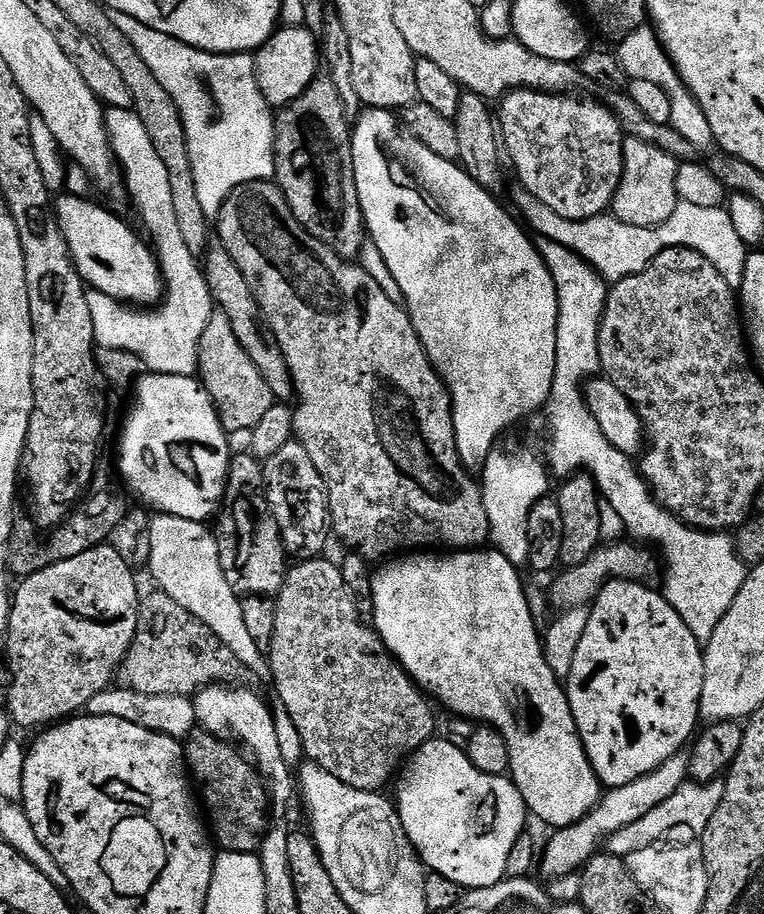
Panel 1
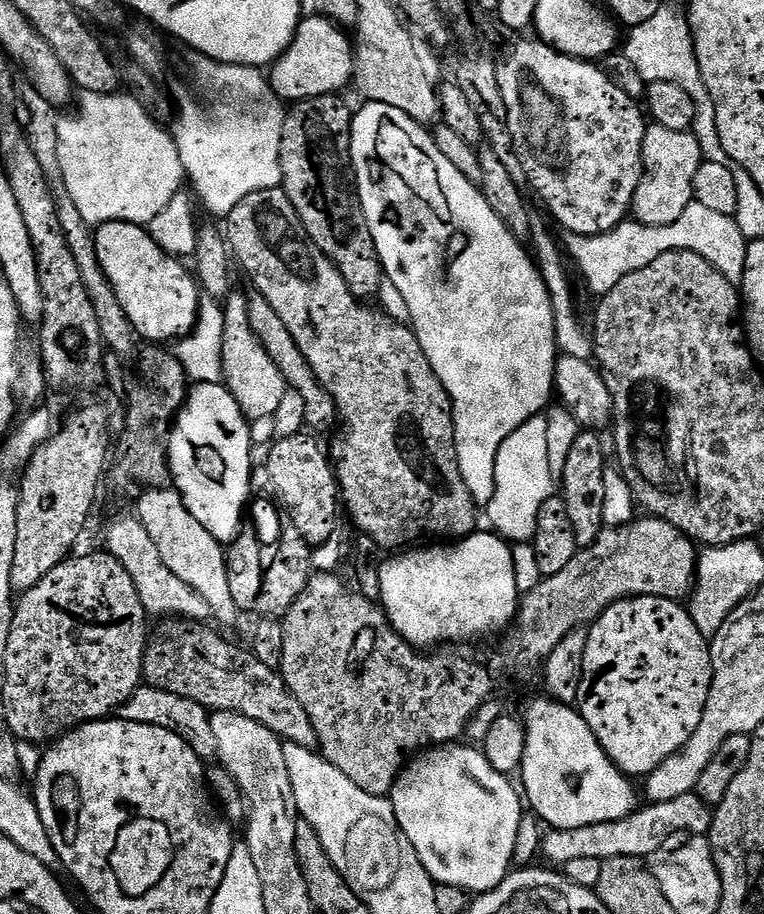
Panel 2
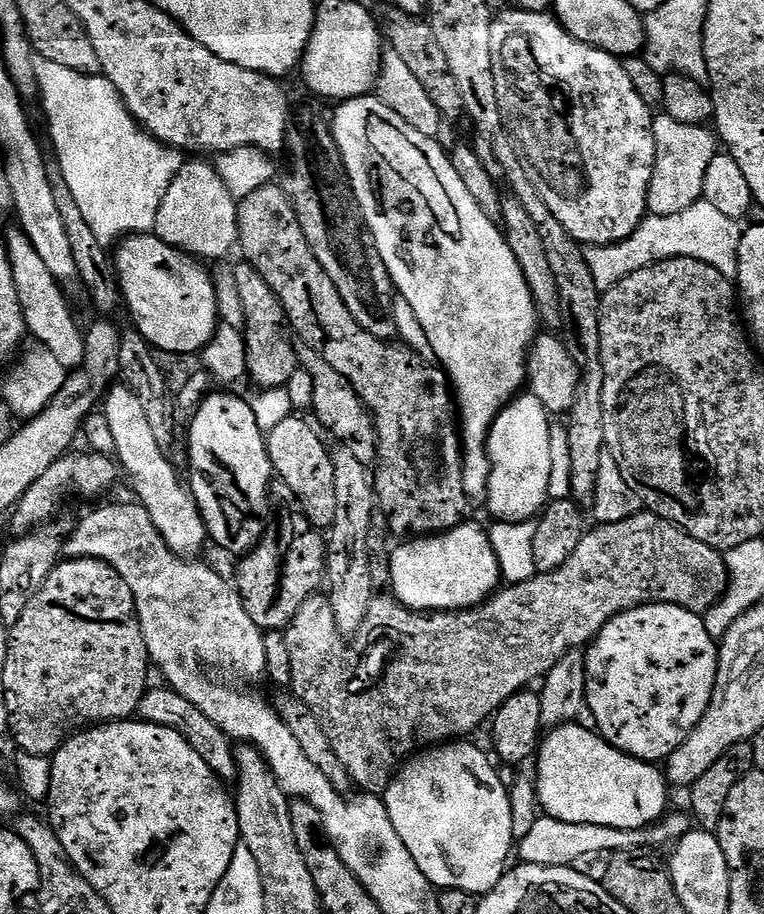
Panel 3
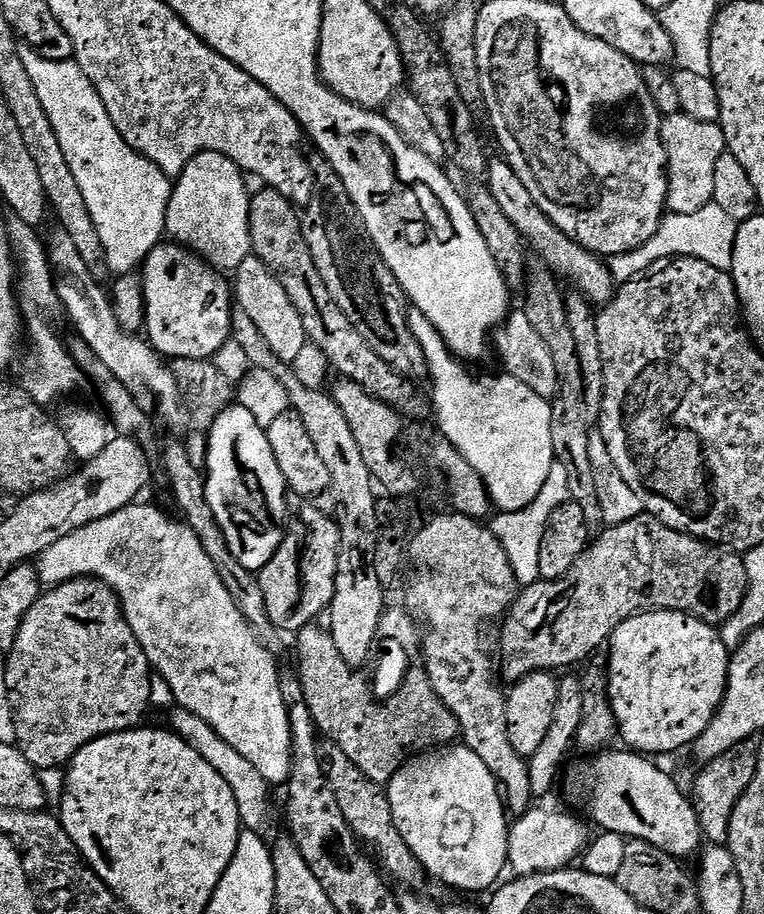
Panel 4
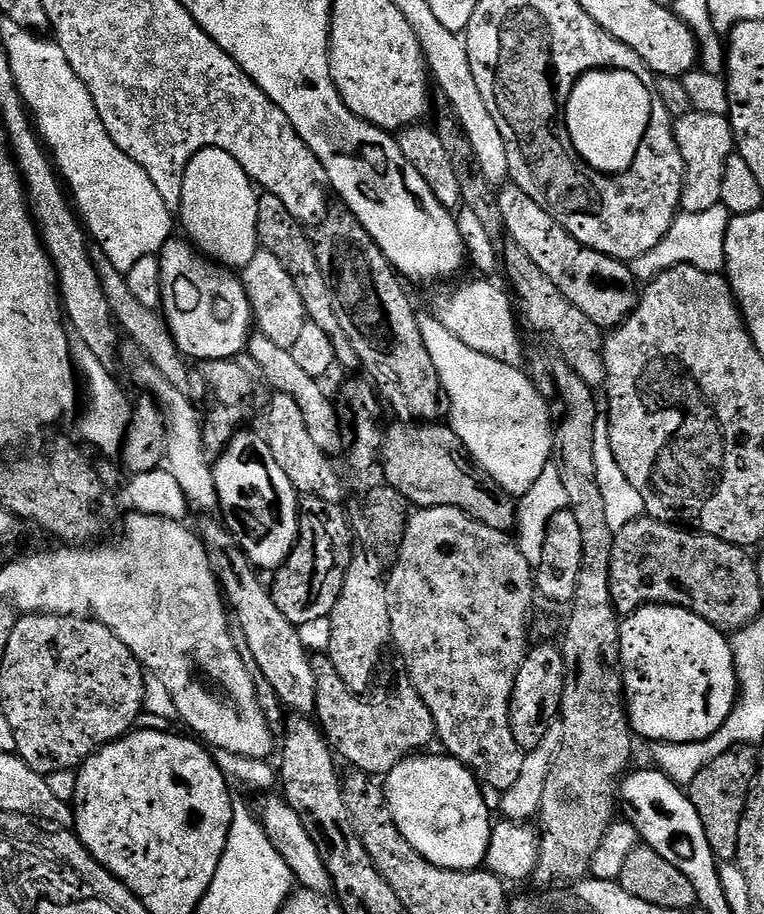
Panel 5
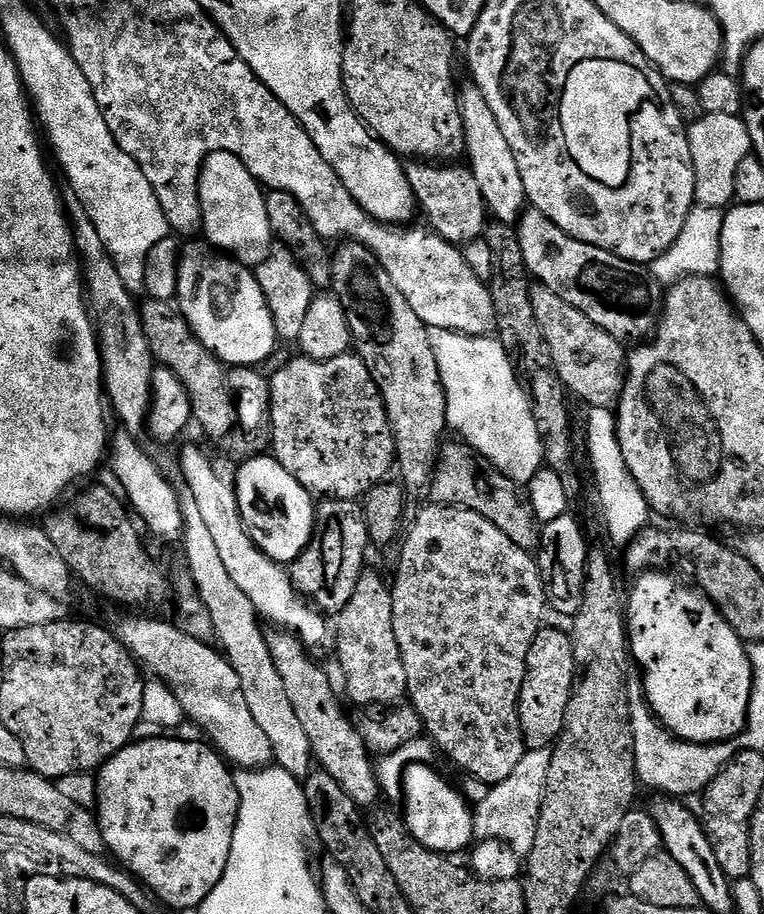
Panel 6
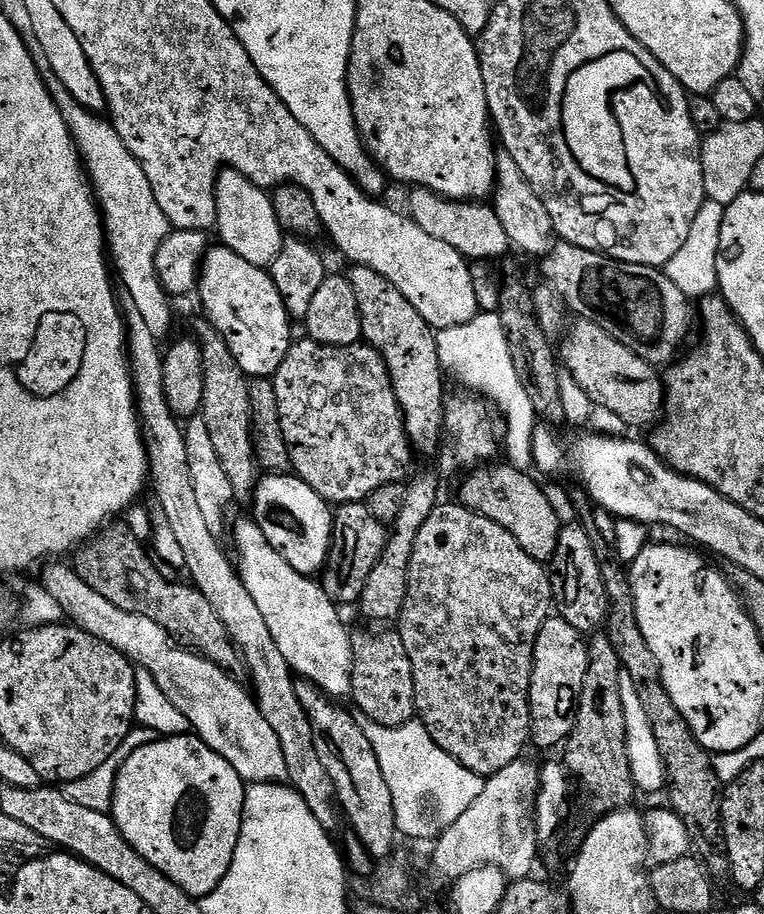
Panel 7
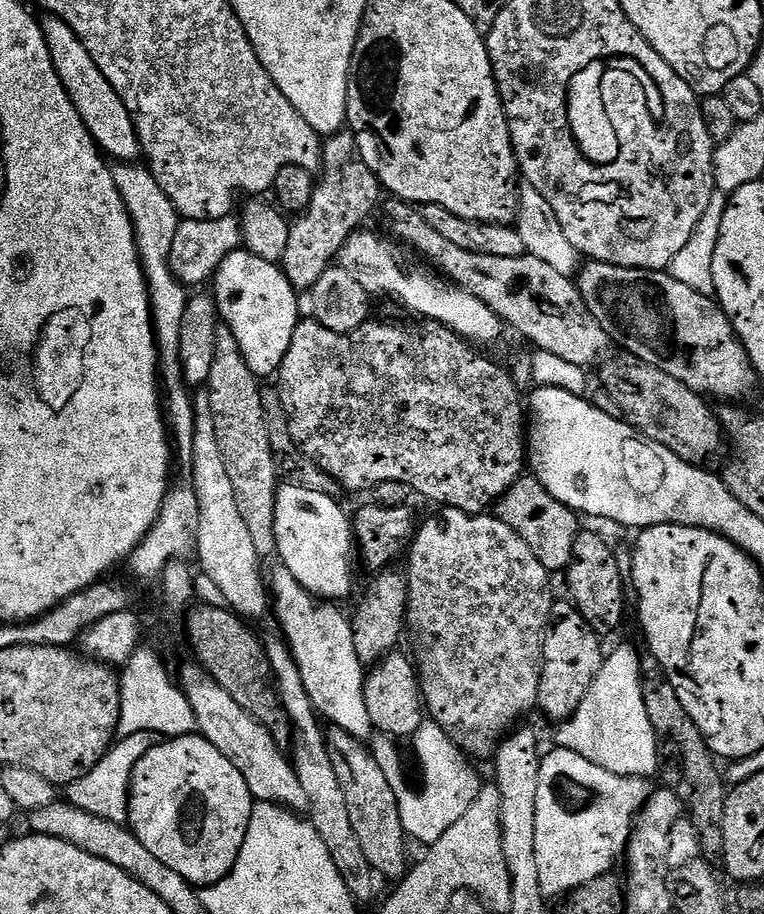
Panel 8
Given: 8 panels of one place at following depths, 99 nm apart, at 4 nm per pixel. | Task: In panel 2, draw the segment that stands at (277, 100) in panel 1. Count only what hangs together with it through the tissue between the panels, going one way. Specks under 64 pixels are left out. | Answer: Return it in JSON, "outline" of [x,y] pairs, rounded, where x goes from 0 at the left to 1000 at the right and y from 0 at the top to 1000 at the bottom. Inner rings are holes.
{"outline":[[[423,15],[398,18],[387,30],[380,50],[353,74],[355,97],[368,109],[386,112],[449,102],[466,78],[463,48],[446,27]]]}

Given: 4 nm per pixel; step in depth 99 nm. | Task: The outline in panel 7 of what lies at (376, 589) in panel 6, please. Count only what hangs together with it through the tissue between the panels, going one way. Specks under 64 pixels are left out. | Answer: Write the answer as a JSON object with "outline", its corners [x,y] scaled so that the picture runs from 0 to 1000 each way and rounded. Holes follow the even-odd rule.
{"outline":[[[522,690],[471,691],[461,699],[459,767],[471,775],[475,784],[508,795],[524,795],[545,781],[541,730],[531,707],[526,707]]]}

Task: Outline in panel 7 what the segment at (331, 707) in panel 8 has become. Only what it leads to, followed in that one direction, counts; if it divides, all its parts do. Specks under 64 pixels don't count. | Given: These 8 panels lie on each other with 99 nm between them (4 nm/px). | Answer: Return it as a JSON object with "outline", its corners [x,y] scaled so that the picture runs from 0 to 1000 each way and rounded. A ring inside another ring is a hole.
{"outline":[[[323,568],[312,570],[306,575],[304,573],[301,578],[304,591],[309,594],[306,613],[312,618],[314,635],[321,639],[329,653],[332,654],[339,671],[347,676],[349,688],[357,694],[359,701],[364,705],[365,714],[369,716],[369,720],[374,720],[374,724],[389,741],[415,748],[429,763],[459,763],[462,752],[459,746],[461,699],[458,690],[455,691],[454,685],[450,684],[449,676],[445,675],[446,666],[410,631],[397,630],[390,624],[385,624],[385,619],[380,619],[380,615],[374,615],[374,611],[369,611],[366,603],[359,597],[353,597],[348,584],[343,584],[334,568]]]}

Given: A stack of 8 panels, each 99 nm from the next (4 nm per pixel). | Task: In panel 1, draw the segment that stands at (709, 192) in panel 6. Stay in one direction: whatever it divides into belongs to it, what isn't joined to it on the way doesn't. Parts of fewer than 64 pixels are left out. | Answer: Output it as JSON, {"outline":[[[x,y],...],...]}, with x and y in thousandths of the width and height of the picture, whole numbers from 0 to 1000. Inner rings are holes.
{"outline":[[[822,149],[817,155],[817,189],[806,216],[801,218],[800,235],[825,247],[842,249],[860,249],[873,243],[887,222],[884,208],[886,183],[885,172],[876,166]]]}

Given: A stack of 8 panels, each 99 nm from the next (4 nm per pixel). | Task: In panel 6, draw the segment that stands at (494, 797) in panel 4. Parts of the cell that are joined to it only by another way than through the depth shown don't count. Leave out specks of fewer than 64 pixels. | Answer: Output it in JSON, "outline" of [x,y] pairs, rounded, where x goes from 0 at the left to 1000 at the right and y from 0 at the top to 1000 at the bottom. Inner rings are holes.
{"outline":[[[564,835],[539,836],[529,845],[526,875],[534,879],[531,900],[541,917],[564,932],[597,934],[592,932],[602,932],[619,922],[623,908],[620,884],[601,861],[596,862],[565,840]]]}

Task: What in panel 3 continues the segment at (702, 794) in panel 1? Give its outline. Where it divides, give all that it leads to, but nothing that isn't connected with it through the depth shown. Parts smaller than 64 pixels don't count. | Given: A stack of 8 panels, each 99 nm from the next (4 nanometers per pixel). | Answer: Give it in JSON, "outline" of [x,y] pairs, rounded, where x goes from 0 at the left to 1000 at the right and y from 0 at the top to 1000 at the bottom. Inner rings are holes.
{"outline":[[[884,886],[859,898],[852,906],[836,906],[835,908],[809,908],[798,904],[777,904],[776,902],[753,902],[751,899],[736,899],[716,891],[708,892],[699,899],[694,912],[678,921],[678,937],[687,945],[699,947],[715,947],[716,950],[741,950],[749,946],[758,937],[766,934],[793,932],[805,934],[809,932],[825,932],[829,930],[848,930],[852,923],[874,923],[891,919],[897,912],[907,909],[908,902],[899,892],[895,893]]]}

